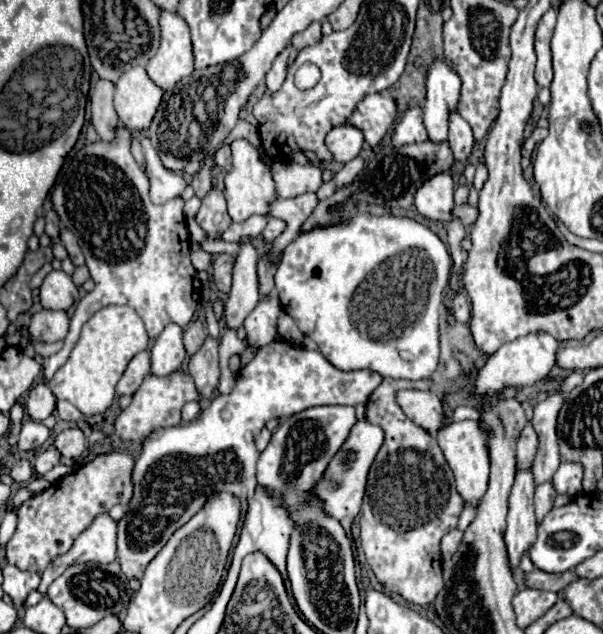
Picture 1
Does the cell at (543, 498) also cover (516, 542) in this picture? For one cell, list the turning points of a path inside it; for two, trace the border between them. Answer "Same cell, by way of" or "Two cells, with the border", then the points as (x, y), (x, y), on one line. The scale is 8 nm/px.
Two cells, with the border (535, 486), (533, 502), (535, 505), (535, 516), (538, 523)

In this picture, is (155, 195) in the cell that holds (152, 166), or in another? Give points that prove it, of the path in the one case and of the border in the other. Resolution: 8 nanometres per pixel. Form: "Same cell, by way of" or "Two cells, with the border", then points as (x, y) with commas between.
Same cell, by way of (153, 181)

